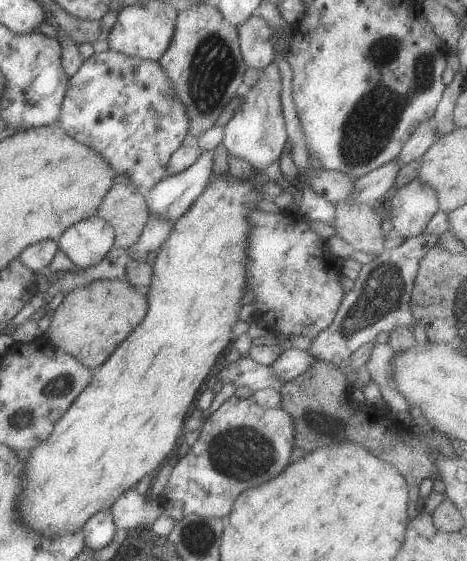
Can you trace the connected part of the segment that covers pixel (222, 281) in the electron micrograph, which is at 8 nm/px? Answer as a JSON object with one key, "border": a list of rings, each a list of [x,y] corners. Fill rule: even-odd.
{"border":[[[230,171],[226,172],[226,174],[222,176],[216,176],[215,180],[211,182],[211,184],[208,186],[206,192],[200,196],[198,202],[196,202],[196,205],[183,217],[180,218],[177,222],[176,229],[174,230],[174,233],[172,236],[170,236],[170,239],[166,244],[164,244],[164,247],[160,250],[158,253],[157,262],[155,264],[155,278],[153,281],[153,286],[150,290],[147,291],[149,300],[151,303],[151,310],[149,313],[149,316],[146,318],[146,321],[133,333],[134,336],[130,336],[130,340],[126,340],[120,348],[118,348],[117,352],[108,360],[108,363],[106,365],[103,365],[100,369],[96,371],[95,378],[93,381],[93,384],[80,396],[80,399],[73,405],[73,408],[70,408],[70,411],[68,414],[66,414],[66,417],[57,425],[56,431],[54,432],[54,435],[45,442],[42,442],[40,446],[38,446],[36,449],[32,450],[32,454],[30,458],[27,460],[27,468],[25,471],[25,478],[23,481],[23,490],[19,499],[19,510],[22,510],[22,520],[30,526],[30,529],[34,528],[34,530],[38,530],[38,533],[41,533],[42,535],[48,536],[48,537],[54,537],[54,536],[61,536],[66,535],[69,532],[69,529],[84,529],[86,527],[86,524],[90,523],[91,519],[94,519],[94,516],[97,516],[100,512],[110,511],[114,509],[114,506],[118,503],[118,500],[121,500],[121,497],[130,490],[133,490],[138,486],[138,482],[142,482],[142,478],[145,476],[153,476],[155,477],[160,471],[161,468],[169,462],[170,458],[174,456],[182,444],[182,441],[184,439],[184,426],[186,426],[186,422],[188,419],[188,414],[192,412],[192,408],[194,408],[194,404],[196,404],[196,400],[198,400],[198,394],[200,394],[200,390],[202,390],[202,386],[204,386],[204,382],[206,380],[211,380],[208,378],[210,374],[214,371],[214,367],[218,362],[220,362],[220,358],[222,358],[222,354],[224,354],[224,350],[228,352],[232,345],[234,344],[234,341],[236,340],[236,335],[234,334],[236,325],[240,325],[238,323],[238,320],[240,319],[240,312],[242,312],[242,300],[244,300],[244,295],[248,291],[247,285],[249,282],[249,273],[247,268],[247,261],[249,260],[249,249],[250,249],[250,236],[251,236],[251,223],[249,220],[251,212],[256,209],[256,204],[258,202],[262,201],[264,197],[265,191],[263,190],[263,184],[266,183],[269,179],[264,176],[257,176],[257,180],[254,181],[244,181],[241,179],[238,179],[234,177]]]}

